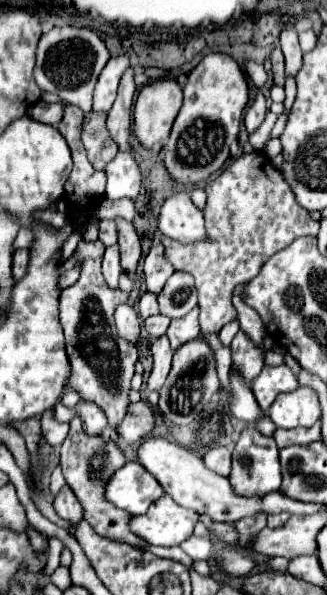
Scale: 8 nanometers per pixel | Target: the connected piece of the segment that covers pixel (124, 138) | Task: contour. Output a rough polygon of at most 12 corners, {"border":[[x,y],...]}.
{"border":[[130,66],[114,106],[108,130],[120,150],[130,152],[130,120],[136,94],[136,68]]}

